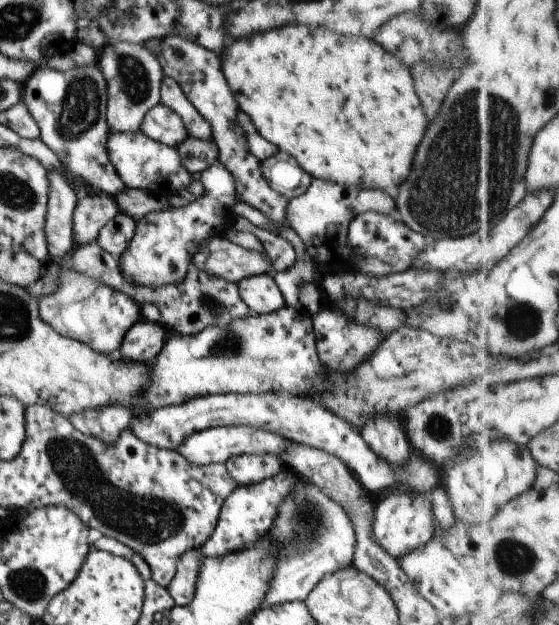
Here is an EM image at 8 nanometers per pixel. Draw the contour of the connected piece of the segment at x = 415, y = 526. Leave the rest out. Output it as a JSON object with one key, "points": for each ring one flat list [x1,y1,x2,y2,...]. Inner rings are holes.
{"points":[[404,490,402,493,388,495,380,505,375,505,372,534,376,544,379,544,388,556,400,560,437,537,438,529,434,520,428,494,414,494]]}

